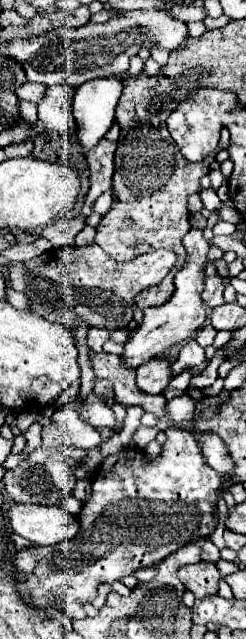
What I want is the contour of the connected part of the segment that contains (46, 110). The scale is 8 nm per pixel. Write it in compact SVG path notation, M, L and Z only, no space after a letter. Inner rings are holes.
M67 83L47 87L45 97L39 101L41 123L49 131L59 131L59 133L67 133L75 129L75 117L71 115L71 103L73 103L73 95L69 93Z

